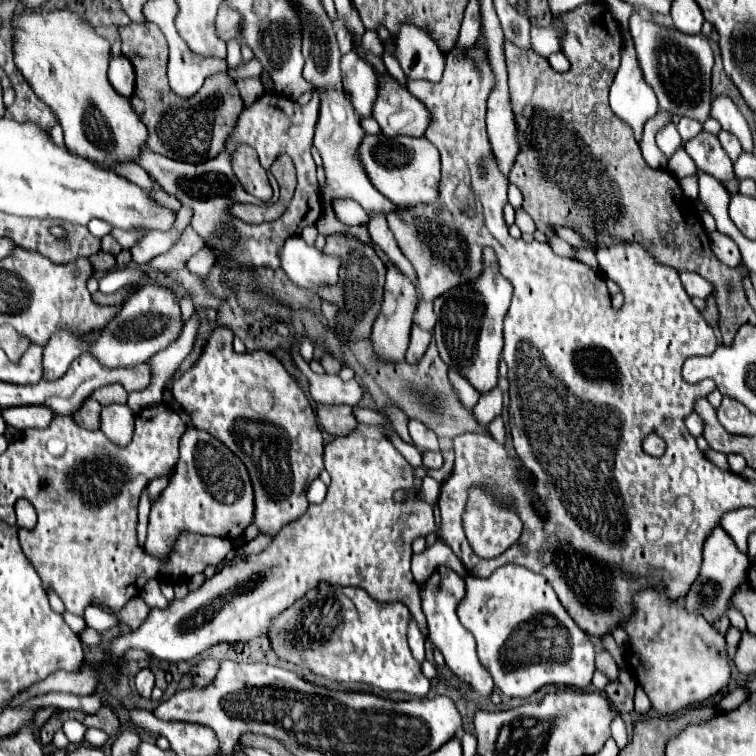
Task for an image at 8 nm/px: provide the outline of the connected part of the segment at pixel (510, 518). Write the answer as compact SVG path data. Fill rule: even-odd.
M478 486L469 490L468 504L466 504L466 512L464 512L462 522L464 522L468 542L480 558L500 556L506 548L510 548L514 542L518 542L518 538L522 534L522 522L520 522L518 514L512 508L500 506L494 500L494 496L480 490Z

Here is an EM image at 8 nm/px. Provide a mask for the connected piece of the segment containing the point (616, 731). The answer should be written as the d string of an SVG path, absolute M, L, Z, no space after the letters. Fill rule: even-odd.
M610 704L610 706L612 706L612 710L614 710L614 720L612 720L612 724L610 724L612 738L616 740L616 744L618 744L620 748L624 748L626 742L628 742L628 736L626 736L626 724L624 724L620 712L616 710L616 706L614 706L614 704Z

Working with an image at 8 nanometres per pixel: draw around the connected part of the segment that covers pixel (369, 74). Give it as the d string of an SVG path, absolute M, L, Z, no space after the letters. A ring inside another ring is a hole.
M348 52L346 56L342 56L340 68L344 90L348 92L354 110L362 118L370 118L374 100L378 98L378 78L374 70L366 62L362 62L356 52Z

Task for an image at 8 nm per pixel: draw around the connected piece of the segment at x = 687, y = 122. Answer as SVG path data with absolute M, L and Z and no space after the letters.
M674 116L672 122L678 128L678 132L682 136L682 142L690 140L692 136L696 136L702 130L702 124L698 120L694 120L694 118L688 118L688 116Z

